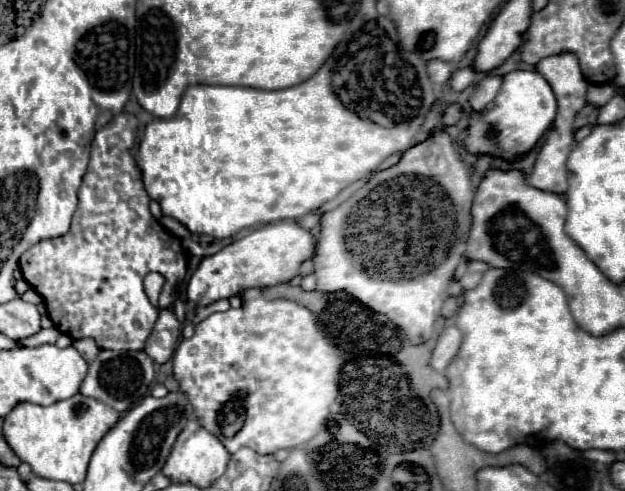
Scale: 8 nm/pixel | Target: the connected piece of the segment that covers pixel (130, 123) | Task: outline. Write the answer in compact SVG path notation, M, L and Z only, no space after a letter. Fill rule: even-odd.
M119 113L113 117L113 121L109 121L103 129L95 133L91 145L91 159L87 173L83 175L83 183L79 189L79 205L73 215L71 229L57 239L45 239L33 245L19 259L25 281L43 297L53 325L71 339L93 337L101 349L143 349L145 339L153 331L153 325L159 317L159 311L173 309L175 291L179 289L179 281L185 279L187 271L187 251L183 249L181 239L165 231L165 227L149 211L151 199L143 187L141 169L131 155L137 127L139 121L135 115ZM151 271L157 271L165 277L165 285L157 305L149 303L143 289L143 279Z

